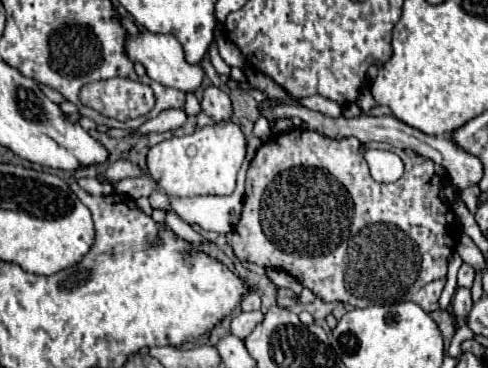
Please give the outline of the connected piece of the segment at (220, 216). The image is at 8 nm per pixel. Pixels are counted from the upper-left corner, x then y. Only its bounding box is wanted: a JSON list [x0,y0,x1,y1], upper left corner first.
[149,135,263,233]

